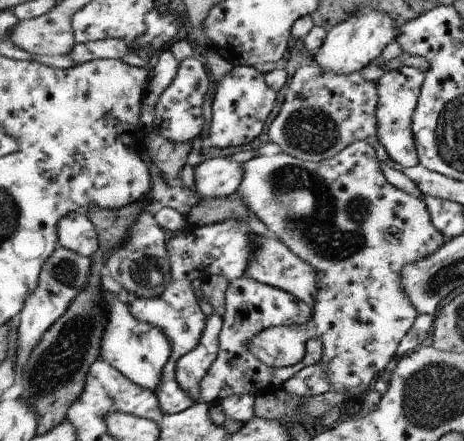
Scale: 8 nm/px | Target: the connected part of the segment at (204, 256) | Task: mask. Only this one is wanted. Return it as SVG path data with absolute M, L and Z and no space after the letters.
M228 218L203 226L190 225L185 231L173 235L170 242L170 261L172 269L172 285L157 298L131 298L130 313L138 321L156 326L170 341L171 356L164 369L162 383L157 389L160 408L166 414L175 414L191 408L196 401L187 390L176 380L178 362L198 347L207 317L199 305L193 291L193 281L212 276L222 276L229 283L245 276L252 256L256 253L256 233L249 223L237 218Z

